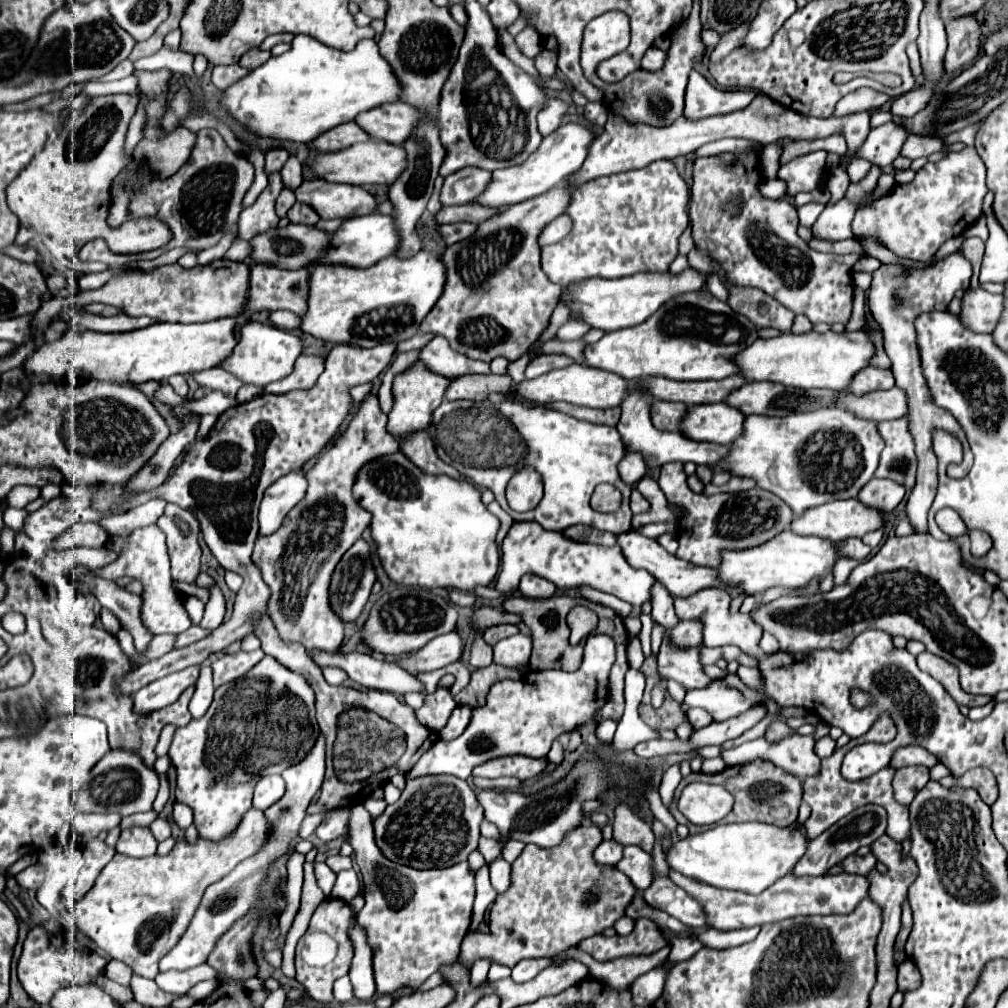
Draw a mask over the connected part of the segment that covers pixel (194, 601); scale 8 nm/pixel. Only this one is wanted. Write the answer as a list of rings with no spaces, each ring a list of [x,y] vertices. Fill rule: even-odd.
[[[187,597],[187,599],[185,599],[185,609],[187,609],[189,619],[193,621],[193,625],[197,625],[197,623],[201,621],[201,615],[203,615],[205,605],[203,605],[197,597]]]

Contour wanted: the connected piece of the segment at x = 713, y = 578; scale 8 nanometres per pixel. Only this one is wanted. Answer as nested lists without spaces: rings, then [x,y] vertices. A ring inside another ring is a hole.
[[[629,531],[629,533],[617,535],[617,545],[621,547],[621,553],[625,555],[625,559],[629,561],[631,567],[635,567],[635,569],[647,569],[661,585],[665,585],[665,589],[669,591],[671,597],[689,597],[689,595],[697,593],[699,589],[705,589],[705,587],[721,587],[731,597],[737,597],[741,593],[741,591],[727,589],[727,585],[723,585],[717,579],[717,571],[713,571],[711,567],[691,565],[689,561],[683,561],[683,559],[667,553],[655,539],[649,539],[643,533],[639,533],[639,531]]]

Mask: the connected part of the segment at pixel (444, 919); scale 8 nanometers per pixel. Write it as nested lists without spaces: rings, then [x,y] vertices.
[[[363,803],[351,807],[347,841],[353,847],[365,887],[365,907],[357,913],[357,923],[365,929],[373,949],[376,994],[391,995],[399,989],[415,991],[429,975],[439,971],[441,963],[457,959],[459,945],[471,925],[475,875],[467,863],[419,871],[389,861],[375,843],[373,817]]]

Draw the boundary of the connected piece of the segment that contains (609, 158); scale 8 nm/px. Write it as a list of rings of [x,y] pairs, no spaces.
[[[757,95],[751,105],[747,105],[741,111],[733,111],[727,115],[717,115],[717,117],[701,117],[697,121],[689,121],[685,117],[679,117],[671,127],[649,127],[649,125],[631,125],[623,117],[617,117],[609,113],[609,119],[603,127],[603,133],[589,145],[589,157],[585,159],[585,165],[577,173],[573,173],[569,185],[583,185],[585,181],[611,175],[611,173],[621,173],[621,171],[631,171],[631,169],[641,169],[647,167],[653,161],[659,159],[673,159],[679,155],[691,155],[695,149],[709,141],[717,141],[723,137],[741,137],[741,139],[751,139],[761,145],[773,143],[773,141],[785,141],[785,139],[819,139],[827,137],[835,131],[841,131],[847,139],[849,153],[855,155],[855,151],[861,147],[861,141],[869,133],[869,113],[853,113],[847,117],[827,117],[827,119],[817,119],[817,117],[805,117],[793,109],[785,109],[777,105],[773,99],[767,95]]]

